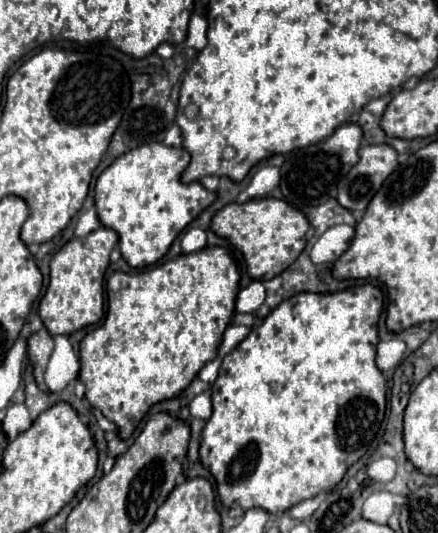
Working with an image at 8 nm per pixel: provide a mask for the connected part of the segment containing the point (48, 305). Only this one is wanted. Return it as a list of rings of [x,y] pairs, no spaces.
[[[98,228],[84,238],[72,238],[64,244],[50,262],[50,286],[40,300],[38,314],[52,336],[72,334],[90,324],[96,324],[104,316],[104,272],[110,264],[110,252],[118,242],[118,234],[112,228]]]

